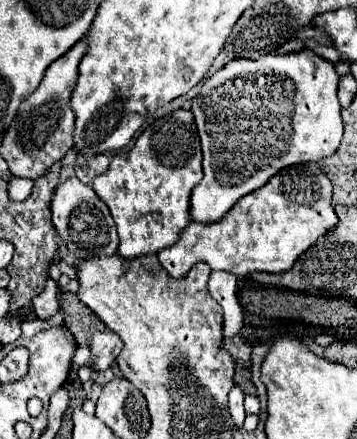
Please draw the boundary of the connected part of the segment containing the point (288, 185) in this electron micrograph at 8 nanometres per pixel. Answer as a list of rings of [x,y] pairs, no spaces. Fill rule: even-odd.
[[[316,163],[292,165],[276,173],[262,189],[244,195],[218,223],[190,223],[176,245],[158,253],[170,277],[186,277],[194,263],[208,263],[210,269],[244,277],[252,271],[278,273],[294,265],[296,257],[316,243],[338,217],[332,207],[332,183]]]

